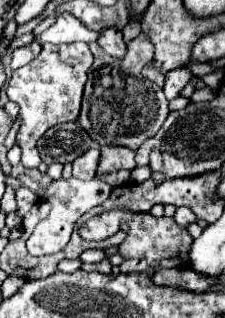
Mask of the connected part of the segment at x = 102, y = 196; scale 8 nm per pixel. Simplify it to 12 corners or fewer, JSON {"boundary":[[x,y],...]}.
{"boundary":[[59,178],[51,212],[27,240],[31,256],[67,246],[77,220],[109,198],[109,184]]}

